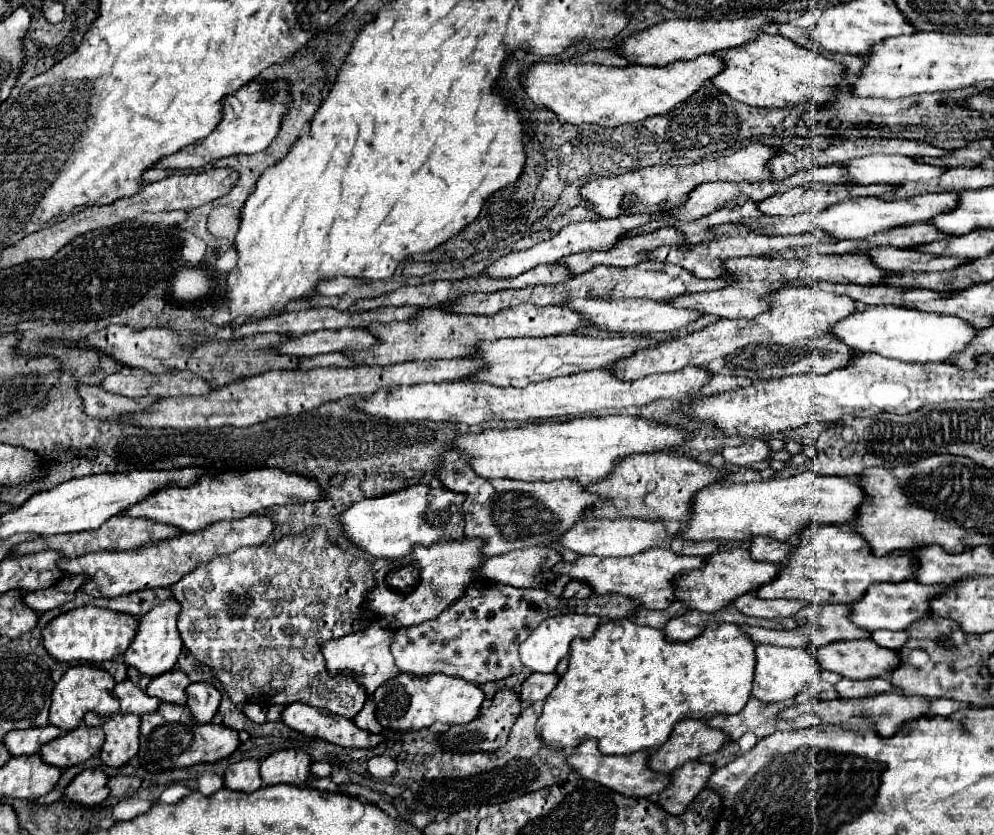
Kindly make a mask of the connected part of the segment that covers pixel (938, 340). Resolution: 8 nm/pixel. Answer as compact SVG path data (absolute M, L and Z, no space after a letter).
M892 305L866 307L864 311L848 315L834 327L834 335L840 337L852 349L858 349L860 353L878 353L910 363L944 363L952 355L962 353L972 341L972 337L976 337L976 333L978 329L960 317L936 315Z

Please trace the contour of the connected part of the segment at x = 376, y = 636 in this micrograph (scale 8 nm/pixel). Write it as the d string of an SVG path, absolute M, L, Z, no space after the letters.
M380 619L364 631L350 633L350 635L336 639L336 641L328 641L326 645L322 645L322 653L326 657L328 671L332 675L336 675L344 669L350 669L352 675L364 685L364 689L368 693L372 693L378 685L382 685L382 681L402 673L402 671L396 669L396 663L394 663L394 657L392 657L392 651L390 651L390 645L394 641L394 633L396 633L396 629L390 629L390 625L386 625L386 621Z

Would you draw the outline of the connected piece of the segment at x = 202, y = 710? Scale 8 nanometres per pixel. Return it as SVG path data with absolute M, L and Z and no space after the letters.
M192 683L188 689L188 707L200 723L210 723L220 705L220 691L210 683Z

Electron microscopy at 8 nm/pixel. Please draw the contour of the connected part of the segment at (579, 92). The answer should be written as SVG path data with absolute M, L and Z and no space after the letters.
M700 55L692 61L678 61L666 67L604 67L596 63L536 63L526 73L526 93L540 105L554 111L562 121L580 125L596 123L602 127L618 127L638 123L646 117L664 115L678 103L704 89L720 71L724 61L718 55Z

